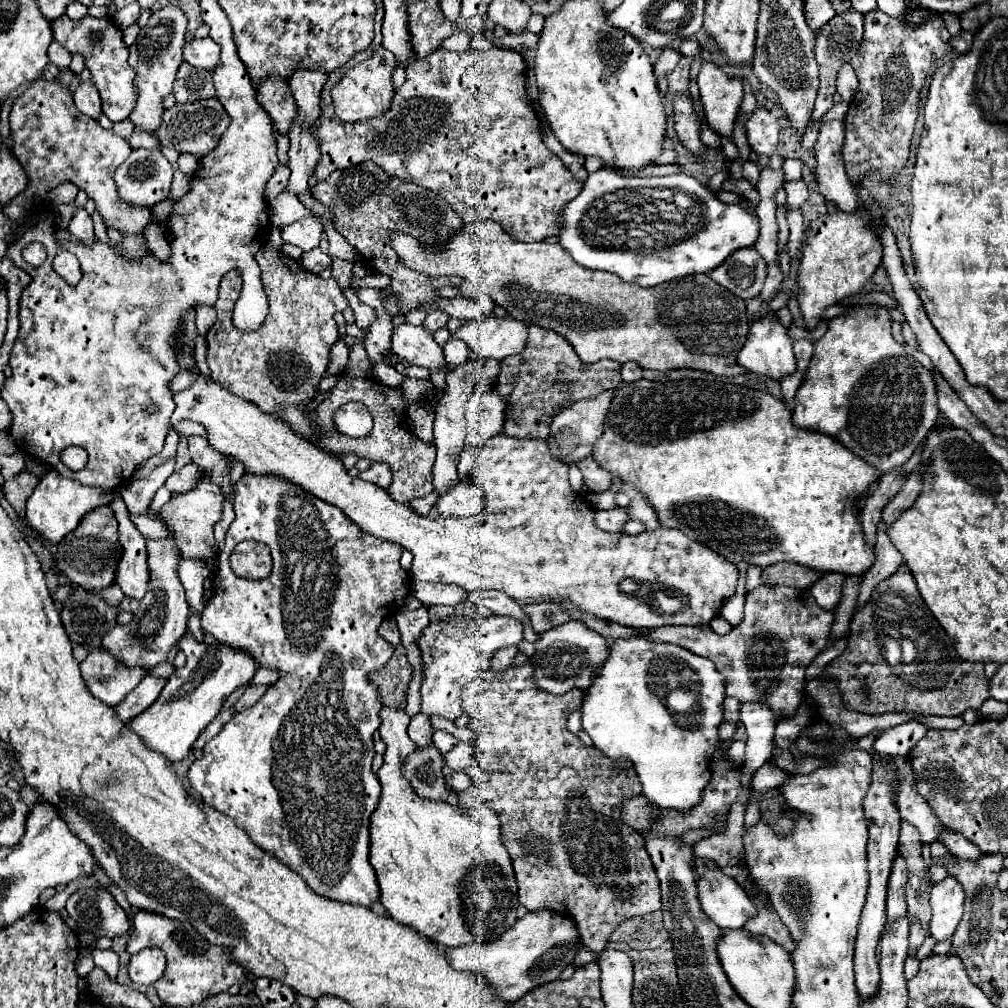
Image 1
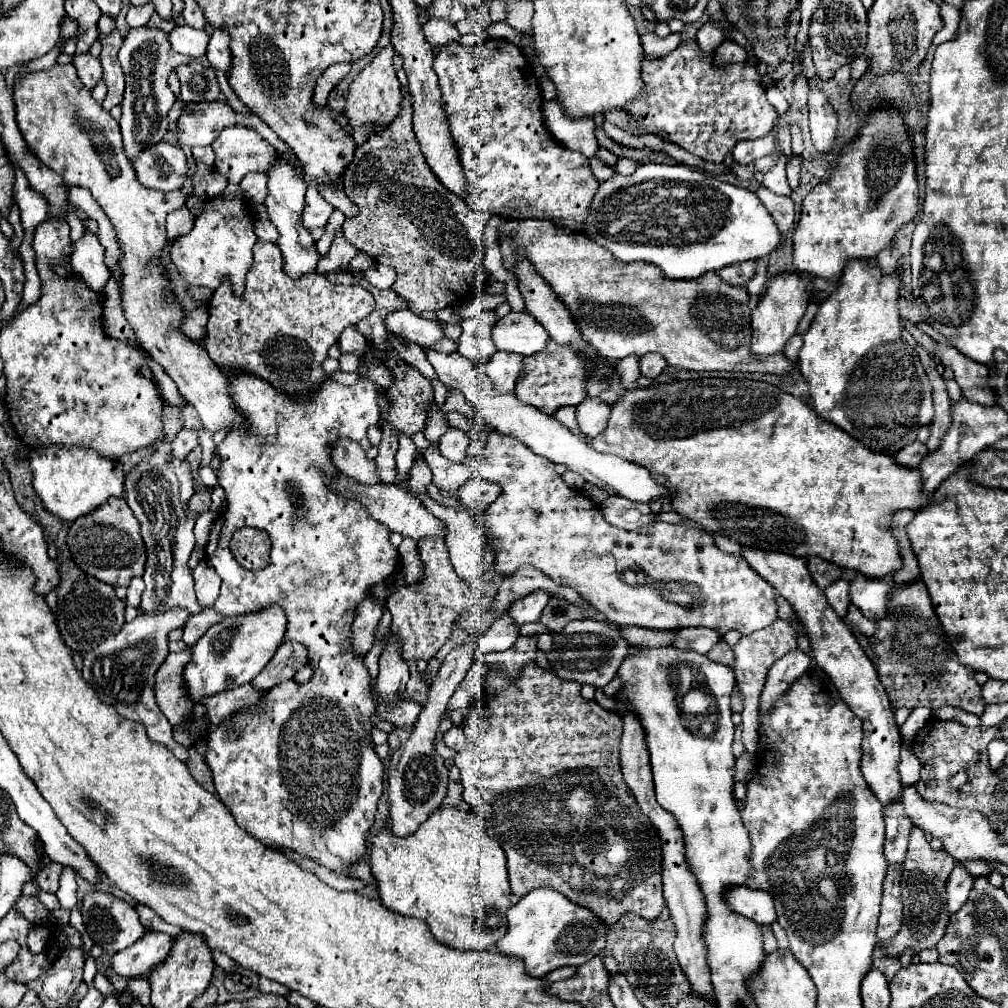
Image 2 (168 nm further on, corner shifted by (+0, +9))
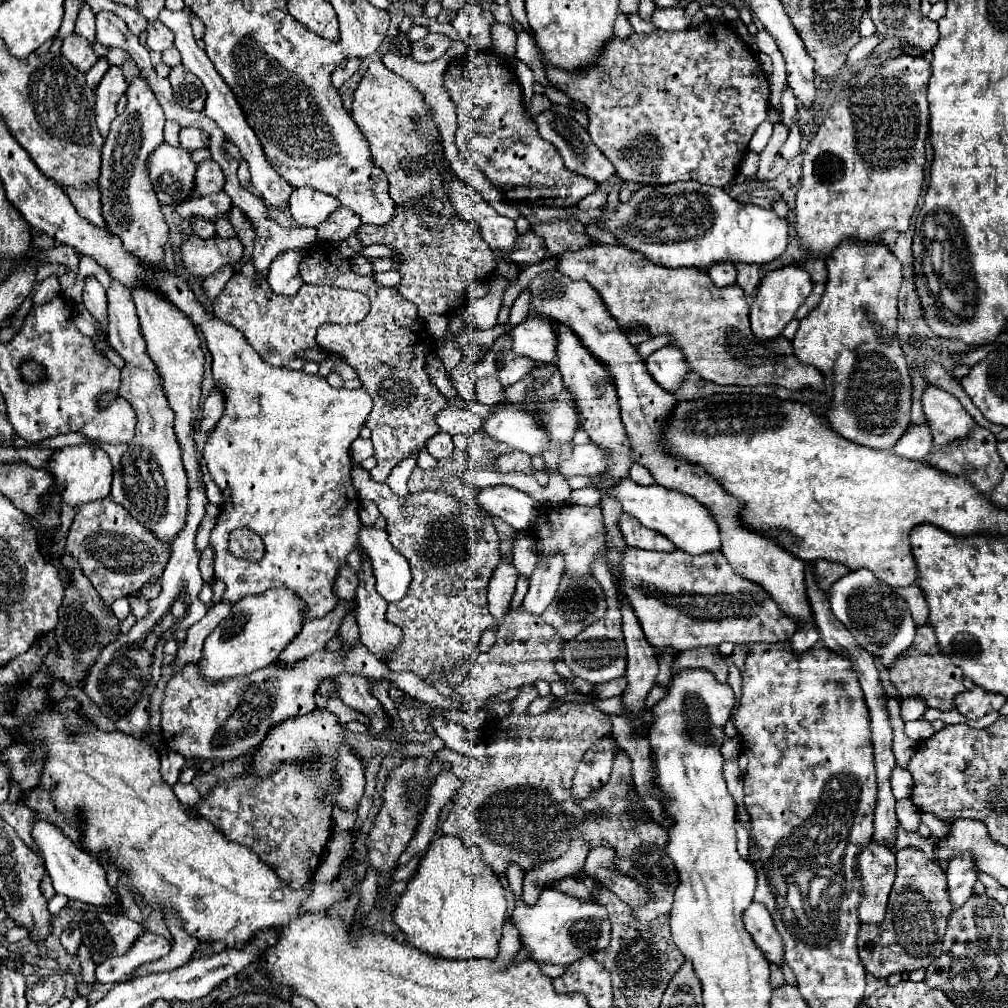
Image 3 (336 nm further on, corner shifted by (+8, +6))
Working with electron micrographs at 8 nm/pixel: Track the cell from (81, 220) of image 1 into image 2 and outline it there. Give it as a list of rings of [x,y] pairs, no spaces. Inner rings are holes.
[[[87,233],[77,241],[75,251],[71,255],[73,273],[87,285],[91,291],[101,293],[109,281],[109,271],[103,263],[103,247],[99,247],[99,239],[93,233]]]

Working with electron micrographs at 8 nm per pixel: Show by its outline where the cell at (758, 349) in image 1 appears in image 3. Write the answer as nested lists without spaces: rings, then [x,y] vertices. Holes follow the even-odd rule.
[[[783,266],[779,270],[767,272],[751,304],[751,332],[755,334],[755,338],[759,340],[777,338],[783,332],[783,328],[795,318],[797,308],[805,302],[811,290],[813,290],[813,282],[809,278],[809,272],[801,266]]]

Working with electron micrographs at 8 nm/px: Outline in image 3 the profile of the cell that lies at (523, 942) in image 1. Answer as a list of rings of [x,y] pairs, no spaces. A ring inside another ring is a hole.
[[[541,890],[539,898],[535,904],[527,906],[527,904],[517,904],[515,910],[513,910],[513,924],[515,928],[519,930],[519,936],[521,936],[521,946],[529,952],[529,958],[539,962],[539,964],[559,964],[559,966],[571,966],[575,960],[583,958],[583,956],[589,956],[597,950],[603,950],[610,941],[611,922],[609,922],[609,916],[607,916],[607,910],[597,904],[597,902],[583,902],[583,900],[577,900],[577,898],[571,898],[563,892],[557,892],[557,890]]]

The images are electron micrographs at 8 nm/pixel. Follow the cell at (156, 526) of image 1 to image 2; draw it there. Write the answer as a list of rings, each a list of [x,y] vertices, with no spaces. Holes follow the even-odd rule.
[[[51,445],[31,451],[33,487],[43,501],[43,507],[61,517],[63,521],[75,521],[81,515],[91,513],[103,505],[109,497],[123,497],[123,469],[119,461],[111,461],[87,447],[63,447]]]

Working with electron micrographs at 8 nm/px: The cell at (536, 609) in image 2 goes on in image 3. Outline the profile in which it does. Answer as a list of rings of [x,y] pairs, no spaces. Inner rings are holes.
[[[555,556],[549,560],[539,560],[535,572],[529,578],[529,590],[523,600],[523,610],[541,616],[549,602],[555,598],[559,580],[563,576],[563,558]]]

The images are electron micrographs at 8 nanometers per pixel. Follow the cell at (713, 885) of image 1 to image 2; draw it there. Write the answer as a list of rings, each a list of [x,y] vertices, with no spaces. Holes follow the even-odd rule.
[[[731,887],[725,895],[725,901],[733,911],[745,915],[757,925],[771,925],[777,919],[773,899],[763,891],[749,887]]]

